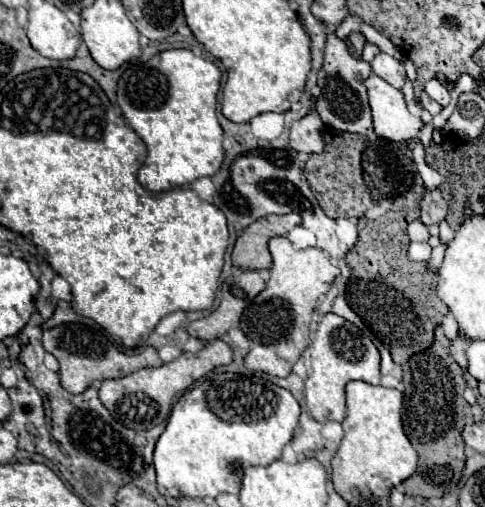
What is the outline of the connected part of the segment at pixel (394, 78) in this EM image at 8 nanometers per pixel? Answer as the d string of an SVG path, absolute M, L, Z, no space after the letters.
M380 52L370 64L372 64L374 74L384 78L390 86L396 86L396 90L402 90L402 86L406 82L406 70L396 58Z

